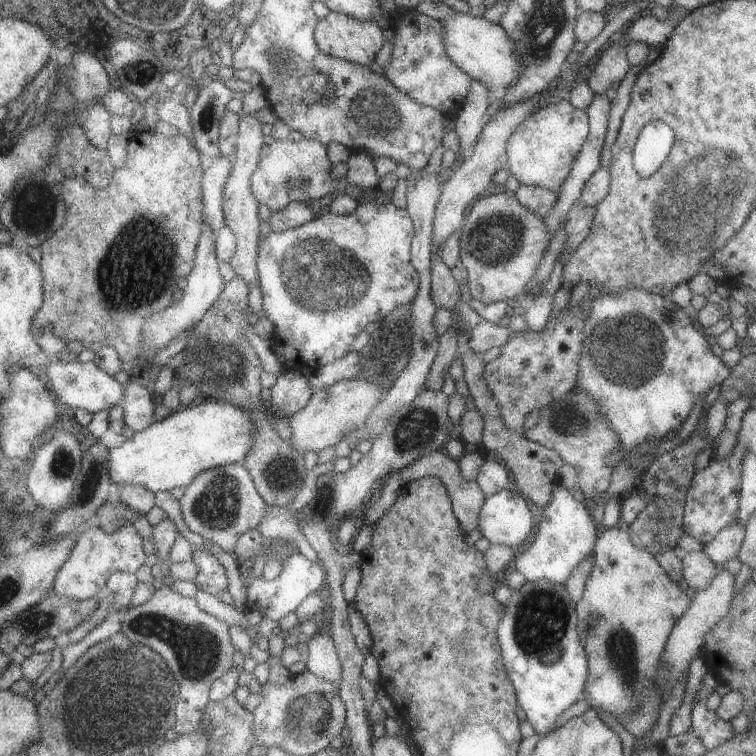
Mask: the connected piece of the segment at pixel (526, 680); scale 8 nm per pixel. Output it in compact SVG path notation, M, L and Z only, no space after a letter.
M537 580L523 582L519 590L511 590L509 600L505 602L505 616L497 626L497 642L501 648L501 660L505 664L505 674L515 690L517 706L523 710L527 722L541 738L547 736L555 724L555 720L577 700L583 696L585 680L587 680L587 656L583 644L579 642L577 630L577 612L575 604L569 600L565 586Z

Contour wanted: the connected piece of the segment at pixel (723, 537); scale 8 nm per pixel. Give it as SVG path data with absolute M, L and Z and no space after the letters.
M735 522L733 526L723 528L709 544L705 544L701 548L701 552L705 556L709 556L709 560L717 568L721 568L725 562L737 558L735 554L739 552L743 538L745 538L745 530L743 530L743 526L739 526L739 522Z

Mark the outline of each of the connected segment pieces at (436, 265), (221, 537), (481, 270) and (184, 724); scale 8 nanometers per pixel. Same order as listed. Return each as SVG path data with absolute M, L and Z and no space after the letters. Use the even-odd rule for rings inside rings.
M439 250L431 252L431 298L437 304L437 308L447 308L451 310L455 306L455 302L459 302L459 290L455 280L451 278L449 268L443 264Z
M229 464L199 472L199 476L195 476L179 498L179 512L187 530L201 534L227 554L231 554L241 534L259 526L267 508L267 502L263 502L257 494L253 478L243 464Z
M513 194L483 196L473 204L473 212L463 220L463 238L459 240L459 266L467 272L469 294L483 304L517 298L525 292L525 284L533 278L539 260L549 248L551 240L545 222L523 208Z
M163 586L153 592L153 596L141 606L129 610L121 622L121 634L133 644L143 644L157 652L173 672L173 678L179 684L177 704L173 708L177 720L173 730L177 736L193 734L199 724L205 706L209 700L211 684L233 668L233 646L229 642L229 624L217 620L203 612L195 598L185 598L173 592L169 586Z

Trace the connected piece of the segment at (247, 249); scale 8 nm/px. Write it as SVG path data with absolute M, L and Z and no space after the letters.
M247 114L239 120L239 132L233 136L233 144L235 144L235 156L233 156L233 164L231 164L231 172L223 184L223 192L221 192L221 208L223 208L223 216L225 216L225 226L231 228L231 232L235 234L235 252L229 258L229 266L235 272L235 276L243 278L247 282L247 286L251 288L251 284L257 282L257 244L259 244L259 220L257 220L257 206L259 202L255 200L253 192L251 192L251 174L259 162L259 150L263 144L263 134L261 134L261 122L253 116Z

